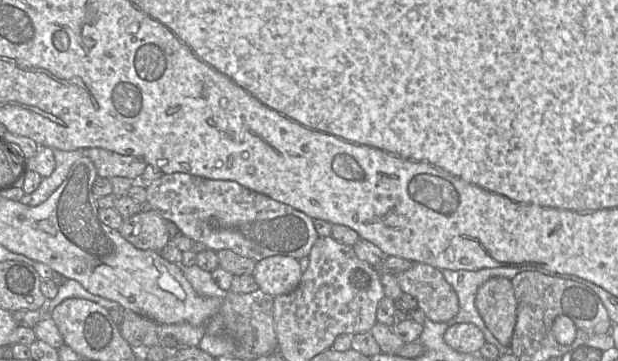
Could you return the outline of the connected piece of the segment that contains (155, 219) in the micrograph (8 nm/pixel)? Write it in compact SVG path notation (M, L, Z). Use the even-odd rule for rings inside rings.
M148 207L123 220L118 231L124 239L141 250L158 252L169 243L165 219Z

